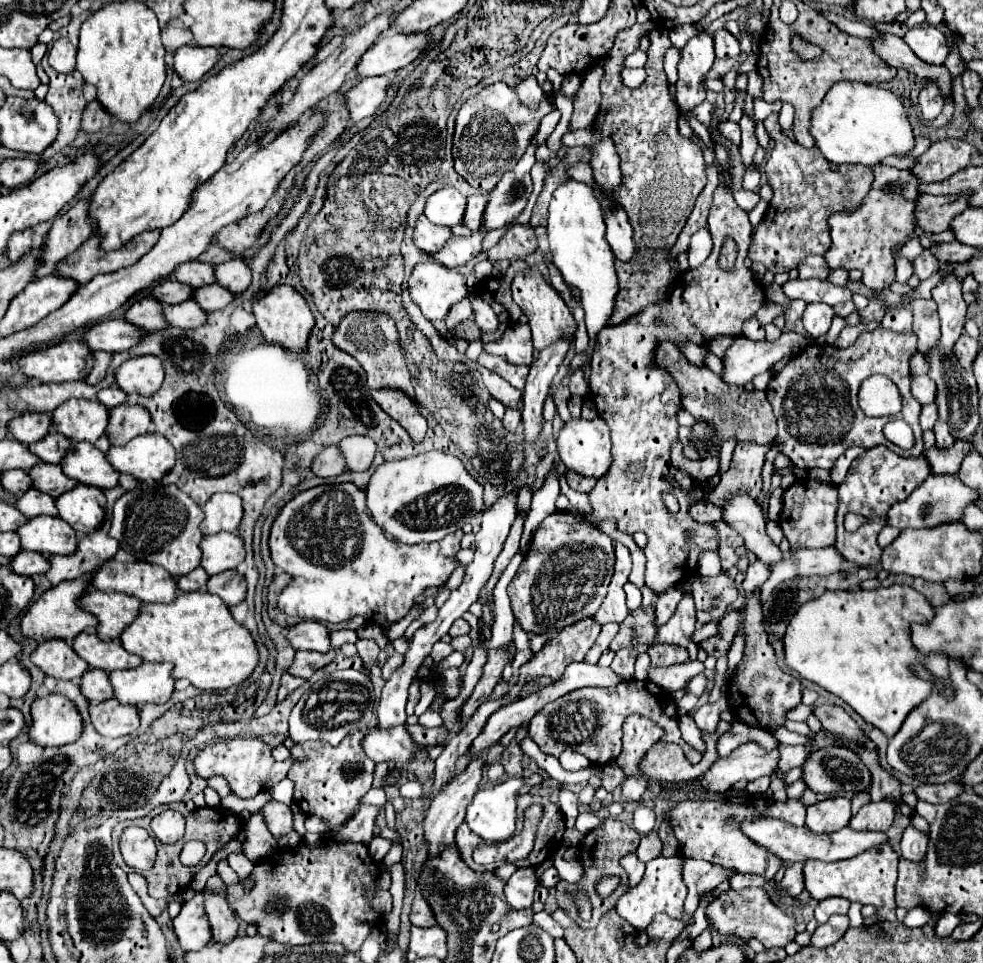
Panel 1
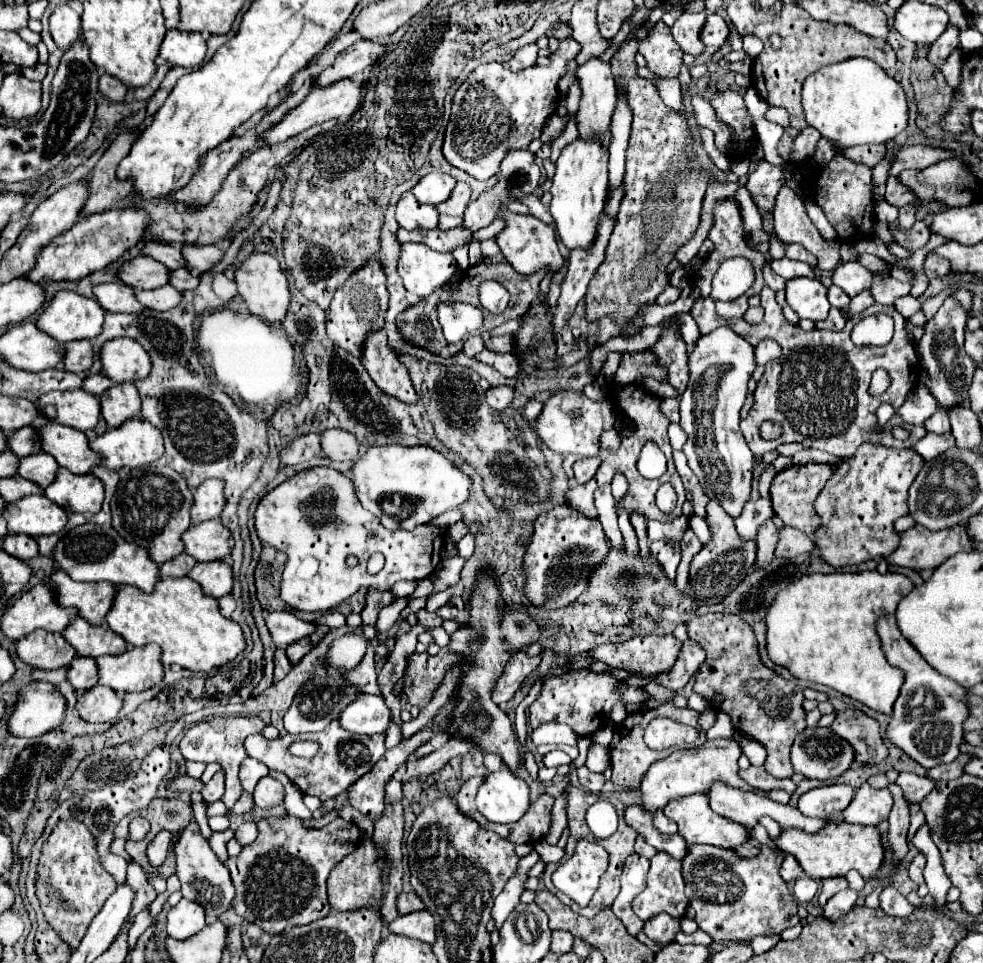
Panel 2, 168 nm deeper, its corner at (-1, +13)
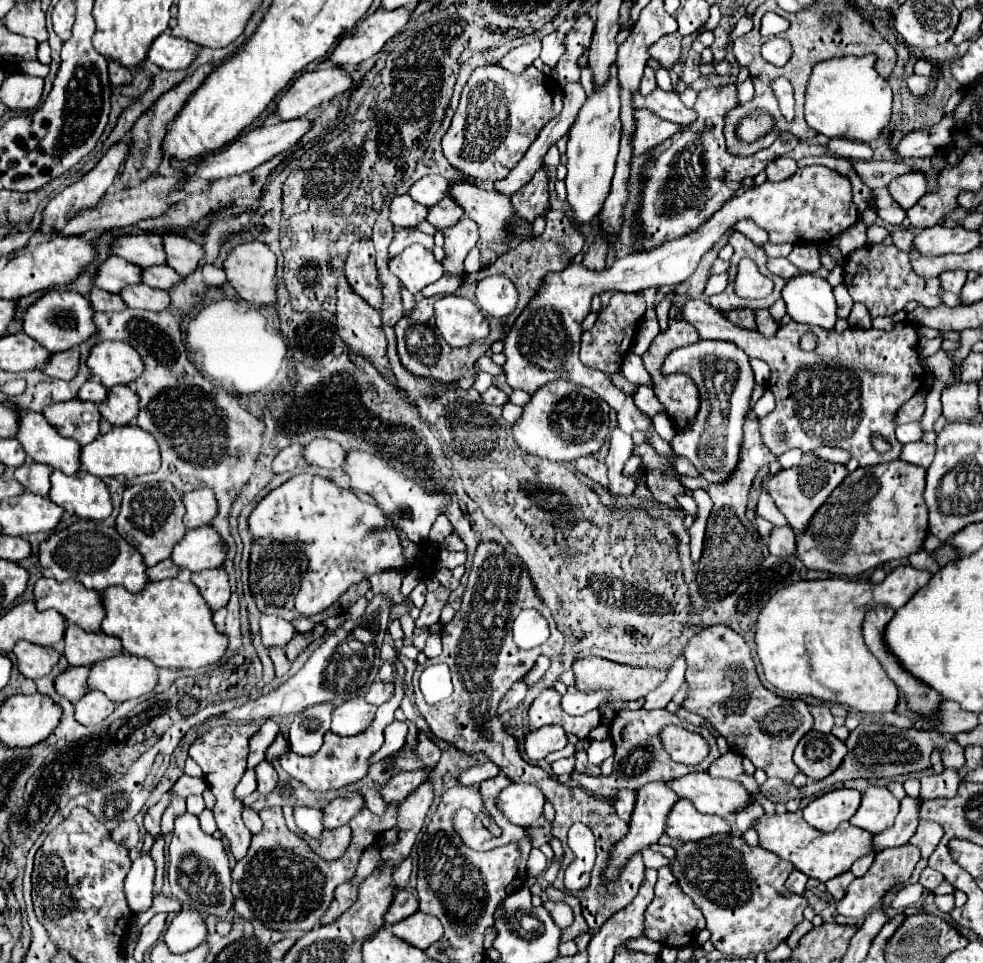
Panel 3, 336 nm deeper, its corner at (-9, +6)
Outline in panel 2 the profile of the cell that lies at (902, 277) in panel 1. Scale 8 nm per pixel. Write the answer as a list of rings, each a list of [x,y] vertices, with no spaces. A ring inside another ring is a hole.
[[[914,206],[900,208],[900,218],[898,218],[898,226],[900,226],[900,230],[910,230],[910,228],[914,226],[914,222],[916,222],[914,214],[916,214],[916,208],[914,208]]]

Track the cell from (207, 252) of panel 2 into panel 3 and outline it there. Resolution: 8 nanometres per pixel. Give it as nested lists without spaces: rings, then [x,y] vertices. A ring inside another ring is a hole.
[[[164,233],[162,245],[166,251],[166,265],[170,265],[182,277],[190,275],[204,257],[202,247],[180,233]]]

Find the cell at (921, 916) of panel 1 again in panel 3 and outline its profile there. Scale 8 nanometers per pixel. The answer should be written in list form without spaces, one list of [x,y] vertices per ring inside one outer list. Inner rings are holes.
[[[800,811],[796,813],[784,813],[784,815],[762,815],[756,821],[756,833],[758,843],[762,849],[776,853],[780,859],[790,861],[798,871],[802,871],[808,877],[814,877],[818,881],[828,881],[844,871],[850,869],[850,865],[872,851],[872,835],[864,829],[858,829],[850,825],[848,821],[842,823],[834,833],[822,833],[808,825]]]

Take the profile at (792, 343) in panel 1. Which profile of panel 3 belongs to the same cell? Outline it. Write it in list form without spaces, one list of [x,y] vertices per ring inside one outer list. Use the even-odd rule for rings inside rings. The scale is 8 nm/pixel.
[[[696,341],[674,349],[664,359],[662,373],[684,373],[696,381],[700,391],[698,419],[692,429],[670,441],[674,453],[686,457],[704,479],[712,483],[724,481],[736,469],[742,445],[742,425],[750,411],[748,403],[754,389],[754,373],[750,369],[748,355],[728,341]]]

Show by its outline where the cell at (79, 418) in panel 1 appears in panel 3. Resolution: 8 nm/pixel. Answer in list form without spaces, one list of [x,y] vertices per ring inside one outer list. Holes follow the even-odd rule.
[[[72,399],[66,403],[50,405],[42,413],[48,423],[58,429],[60,435],[76,439],[82,447],[98,437],[100,413],[90,401]]]

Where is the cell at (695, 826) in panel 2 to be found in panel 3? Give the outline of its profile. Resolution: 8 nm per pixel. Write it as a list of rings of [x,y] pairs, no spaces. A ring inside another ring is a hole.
[[[680,799],[666,817],[666,835],[680,841],[698,841],[716,833],[730,833],[730,825],[718,815],[702,815],[690,801]]]

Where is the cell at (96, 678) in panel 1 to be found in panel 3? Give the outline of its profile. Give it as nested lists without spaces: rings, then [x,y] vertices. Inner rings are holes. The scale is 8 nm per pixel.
[[[70,667],[54,679],[54,687],[62,697],[70,699],[70,703],[76,703],[82,695],[88,693],[86,679],[88,667]]]

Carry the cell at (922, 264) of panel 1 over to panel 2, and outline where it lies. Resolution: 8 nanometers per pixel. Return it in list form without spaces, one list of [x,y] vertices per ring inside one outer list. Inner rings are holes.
[[[928,252],[926,260],[924,260],[924,272],[930,280],[934,278],[942,278],[944,274],[950,272],[950,262],[942,256],[938,256],[936,252]]]

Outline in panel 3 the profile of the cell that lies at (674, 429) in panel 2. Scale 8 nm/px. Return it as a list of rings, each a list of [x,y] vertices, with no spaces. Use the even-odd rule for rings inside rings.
[[[662,412],[652,418],[653,426],[662,439],[670,442],[676,435],[672,420],[667,413]]]

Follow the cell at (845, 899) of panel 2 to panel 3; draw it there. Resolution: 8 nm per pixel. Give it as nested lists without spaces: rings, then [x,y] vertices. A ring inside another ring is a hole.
[[[910,843],[902,845],[902,847],[896,847],[896,849],[880,851],[876,855],[872,867],[868,869],[868,873],[850,883],[844,899],[838,903],[838,913],[846,915],[846,917],[854,917],[854,919],[868,915],[874,907],[878,907],[882,903],[882,899],[884,899],[884,895],[888,891],[902,887],[910,879],[910,875],[912,875],[912,871],[914,871],[918,861],[920,861],[920,851],[914,845],[910,845]]]

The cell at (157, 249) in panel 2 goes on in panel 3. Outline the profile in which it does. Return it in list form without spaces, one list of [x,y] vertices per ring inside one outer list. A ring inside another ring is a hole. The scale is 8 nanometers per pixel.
[[[136,233],[136,235],[118,235],[110,245],[112,255],[126,259],[128,263],[150,267],[164,265],[166,255],[162,249],[162,237],[156,233]]]

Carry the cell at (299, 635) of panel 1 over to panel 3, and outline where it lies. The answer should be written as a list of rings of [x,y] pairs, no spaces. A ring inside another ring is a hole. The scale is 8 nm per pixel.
[[[262,615],[260,617],[260,635],[266,647],[286,647],[286,643],[294,637],[292,623],[278,619],[276,615]]]

